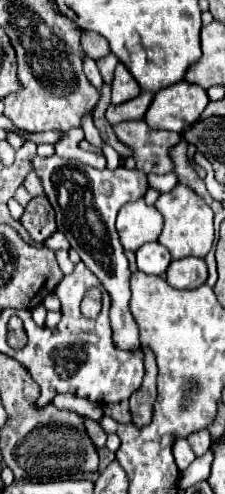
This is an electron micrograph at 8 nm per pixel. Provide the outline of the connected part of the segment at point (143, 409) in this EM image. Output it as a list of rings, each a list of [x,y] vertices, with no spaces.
[[[142,348],[142,352],[144,352],[146,376],[144,376],[140,390],[136,390],[130,396],[132,424],[136,424],[136,426],[148,426],[150,424],[154,402],[156,402],[156,374],[158,374],[156,358],[154,358],[154,352],[150,348]]]

